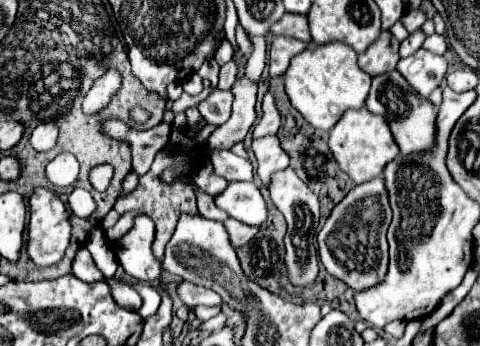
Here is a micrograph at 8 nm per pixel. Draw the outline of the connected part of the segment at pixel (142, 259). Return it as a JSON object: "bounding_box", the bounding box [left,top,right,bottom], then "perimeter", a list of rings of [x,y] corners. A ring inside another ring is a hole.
{"bounding_box":[113,215,161,281],"perimeter":[[[137,215],[133,227],[113,243],[119,265],[137,281],[155,281],[161,275],[161,261],[151,253],[155,225],[147,215]]]}

